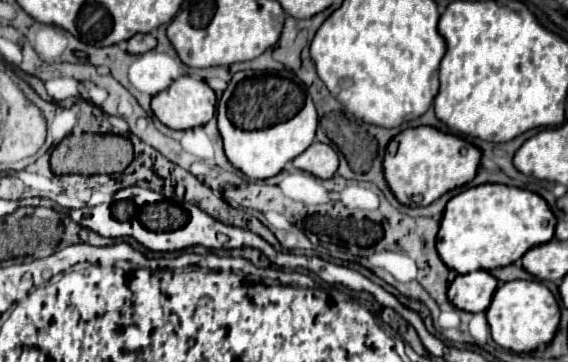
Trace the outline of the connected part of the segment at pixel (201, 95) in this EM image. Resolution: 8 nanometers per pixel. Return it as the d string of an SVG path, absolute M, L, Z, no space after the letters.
M184 75L152 99L152 111L166 127L186 131L214 117L216 93L208 83Z

